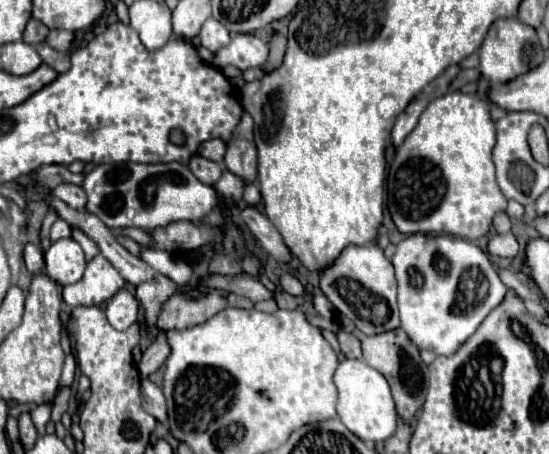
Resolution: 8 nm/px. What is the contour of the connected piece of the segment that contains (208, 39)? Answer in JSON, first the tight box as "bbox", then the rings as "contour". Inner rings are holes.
{"bbox":[199,18,231,52],"contour":[[[209,18],[203,24],[201,34],[199,34],[199,44],[211,52],[217,52],[219,48],[223,48],[225,44],[229,44],[229,40],[231,40],[229,30],[223,24],[217,24],[217,20],[213,18]]]}

